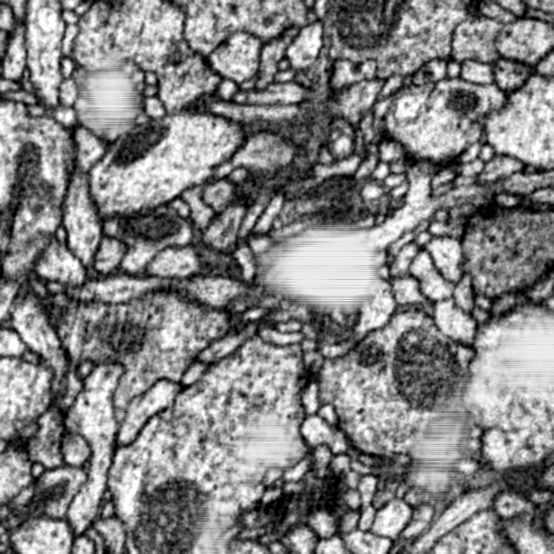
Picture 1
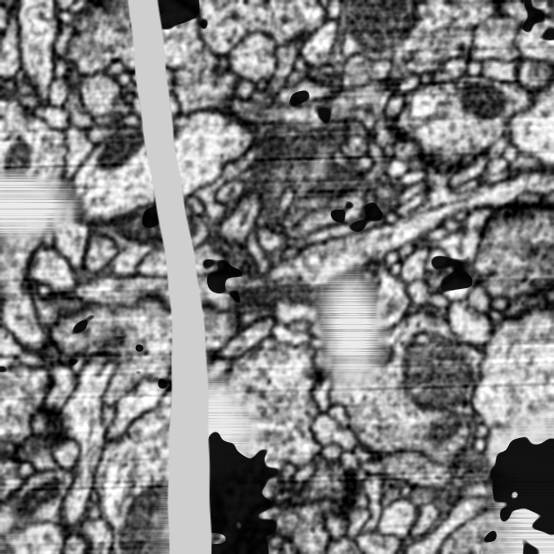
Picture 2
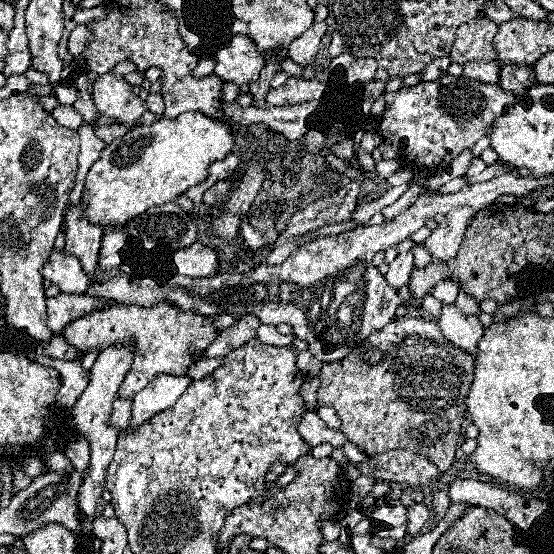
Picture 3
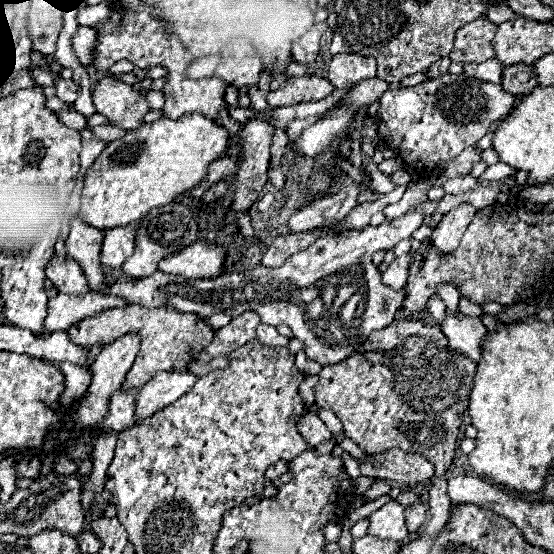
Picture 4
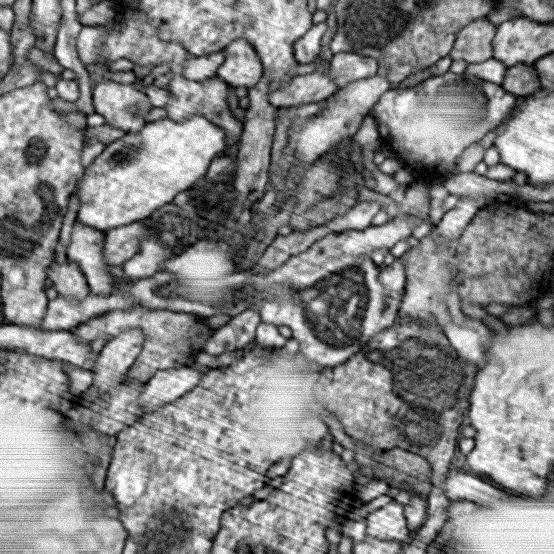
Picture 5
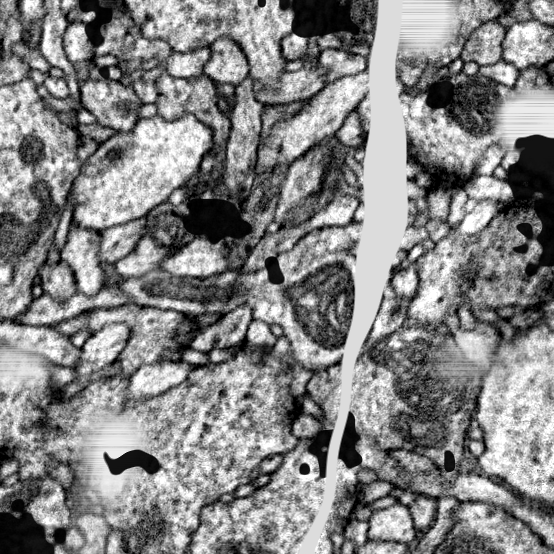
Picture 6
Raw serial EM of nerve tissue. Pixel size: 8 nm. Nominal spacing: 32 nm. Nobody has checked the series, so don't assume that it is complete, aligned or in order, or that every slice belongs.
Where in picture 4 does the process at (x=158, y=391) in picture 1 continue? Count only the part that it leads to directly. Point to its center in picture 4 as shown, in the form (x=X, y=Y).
(x=164, y=390)

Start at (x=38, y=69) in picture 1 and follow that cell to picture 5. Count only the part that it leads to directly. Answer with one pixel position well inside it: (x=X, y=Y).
(x=46, y=12)

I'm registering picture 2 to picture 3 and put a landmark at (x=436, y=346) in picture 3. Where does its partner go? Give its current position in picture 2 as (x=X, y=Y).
(x=446, y=345)

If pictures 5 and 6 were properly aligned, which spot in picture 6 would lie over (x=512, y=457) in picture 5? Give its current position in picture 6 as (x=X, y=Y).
(x=524, y=460)

